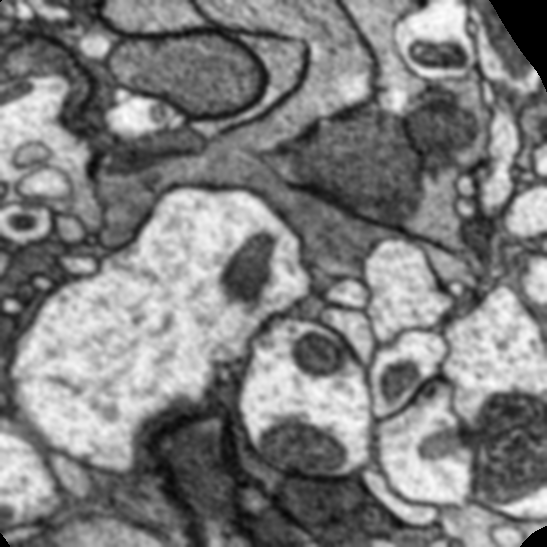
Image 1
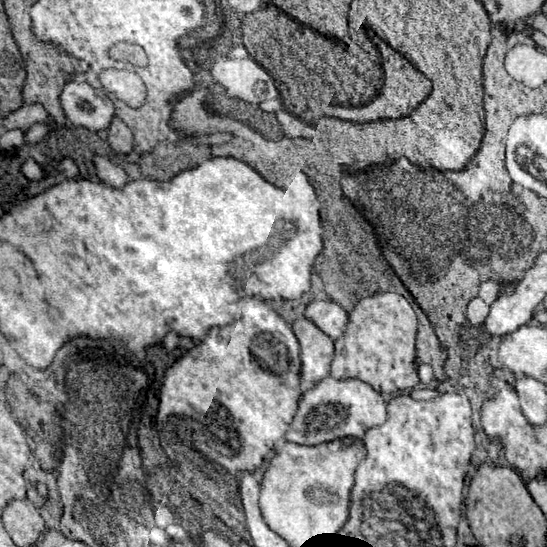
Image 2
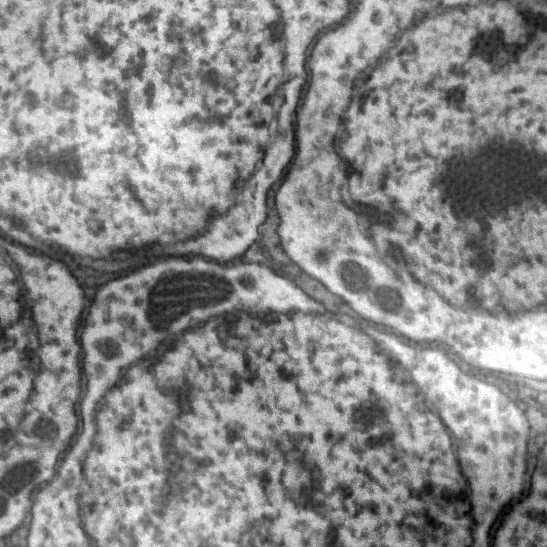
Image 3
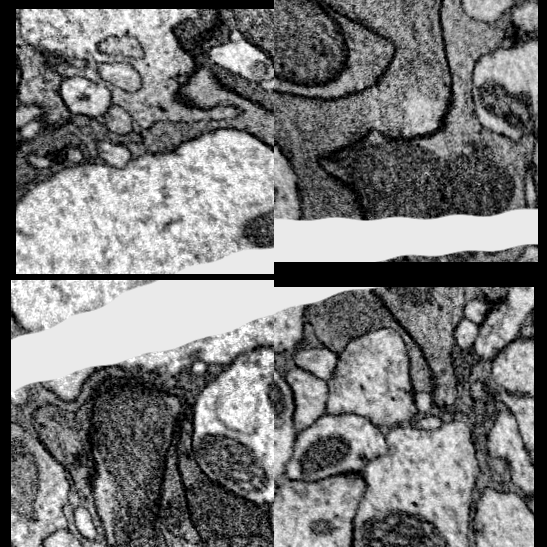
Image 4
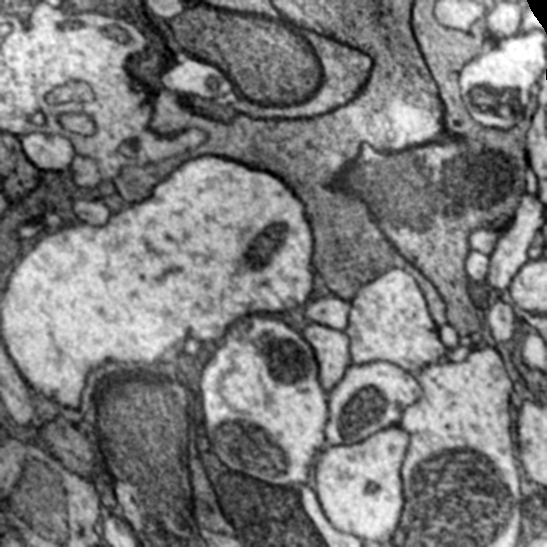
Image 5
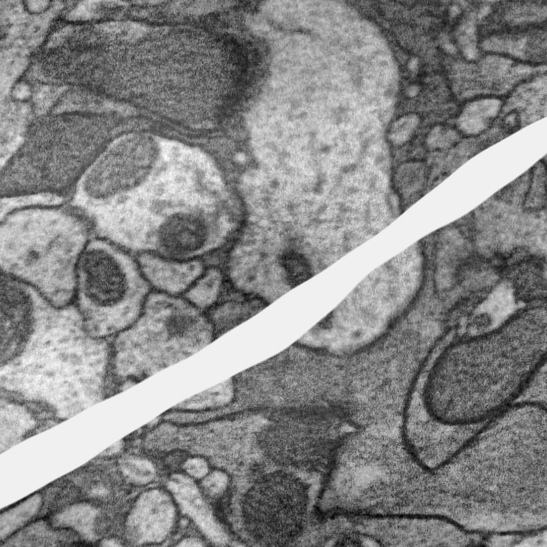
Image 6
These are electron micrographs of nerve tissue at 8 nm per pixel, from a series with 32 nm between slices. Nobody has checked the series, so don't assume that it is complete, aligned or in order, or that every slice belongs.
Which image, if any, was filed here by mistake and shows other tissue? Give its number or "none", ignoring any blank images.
3

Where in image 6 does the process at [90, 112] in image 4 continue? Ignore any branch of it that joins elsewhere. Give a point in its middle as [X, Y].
[476, 116]

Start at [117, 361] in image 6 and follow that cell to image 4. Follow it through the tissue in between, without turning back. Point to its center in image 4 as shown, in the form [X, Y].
[372, 377]

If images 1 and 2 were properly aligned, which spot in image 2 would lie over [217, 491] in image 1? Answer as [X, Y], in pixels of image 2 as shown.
[101, 437]

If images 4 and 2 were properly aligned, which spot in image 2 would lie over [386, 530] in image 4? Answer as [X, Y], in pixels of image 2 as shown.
[378, 499]

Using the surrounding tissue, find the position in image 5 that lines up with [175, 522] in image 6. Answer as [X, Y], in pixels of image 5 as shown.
[535, 261]

